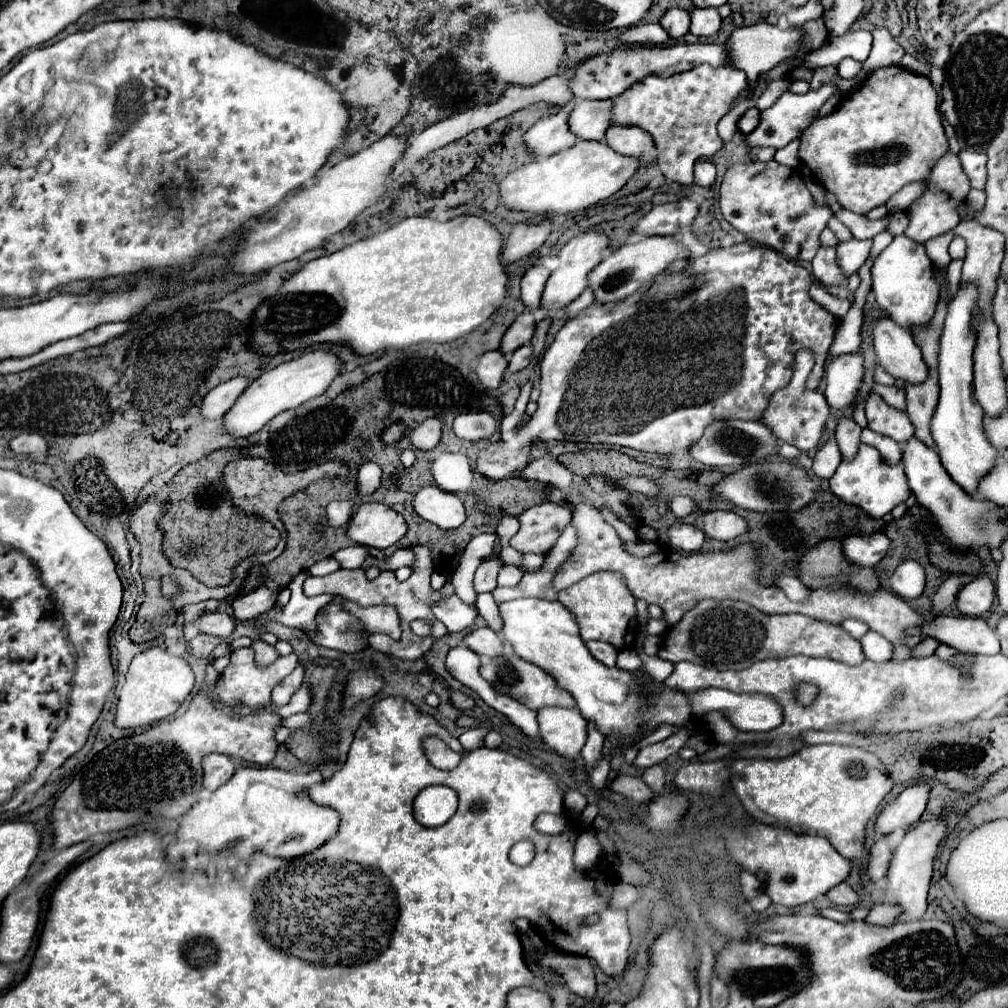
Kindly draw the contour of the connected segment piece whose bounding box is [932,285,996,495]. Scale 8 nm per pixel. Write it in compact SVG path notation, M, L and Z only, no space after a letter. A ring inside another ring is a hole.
M962 285L958 295L948 305L948 315L940 337L940 355L938 355L940 401L932 419L932 435L938 447L940 461L948 471L948 475L970 495L976 491L978 481L996 463L996 449L990 445L990 441L982 431L984 411L974 397L974 385L972 385L972 351L976 339L974 303L976 303L976 287Z

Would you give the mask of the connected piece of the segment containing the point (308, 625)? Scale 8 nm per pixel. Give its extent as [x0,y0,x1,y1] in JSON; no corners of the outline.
[253,572,334,631]

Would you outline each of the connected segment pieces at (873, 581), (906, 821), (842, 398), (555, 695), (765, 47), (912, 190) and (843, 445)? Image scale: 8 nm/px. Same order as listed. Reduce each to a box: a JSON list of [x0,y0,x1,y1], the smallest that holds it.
[[794,539,880,591],[874,785,928,837],[824,353,864,409],[480,655,576,711],[726,23,802,83],[886,183,924,211],[836,419,862,461]]

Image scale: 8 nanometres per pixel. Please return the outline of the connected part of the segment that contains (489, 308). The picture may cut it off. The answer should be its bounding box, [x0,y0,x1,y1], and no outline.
[252,215,508,355]

